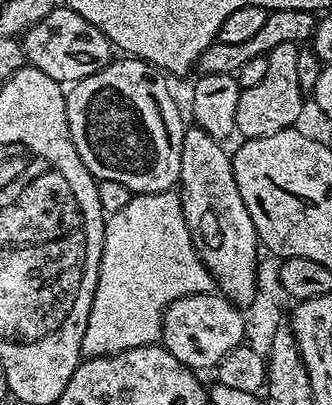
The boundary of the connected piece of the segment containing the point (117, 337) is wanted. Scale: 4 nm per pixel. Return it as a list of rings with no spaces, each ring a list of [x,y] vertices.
[[[175,191],[140,193],[132,196],[121,211],[106,218],[97,291],[93,295],[89,323],[85,327],[84,358],[107,357],[110,353],[156,344],[163,336],[163,313],[174,301],[194,293],[212,292],[211,272],[203,266],[203,260],[195,250],[179,198],[180,194]]]

